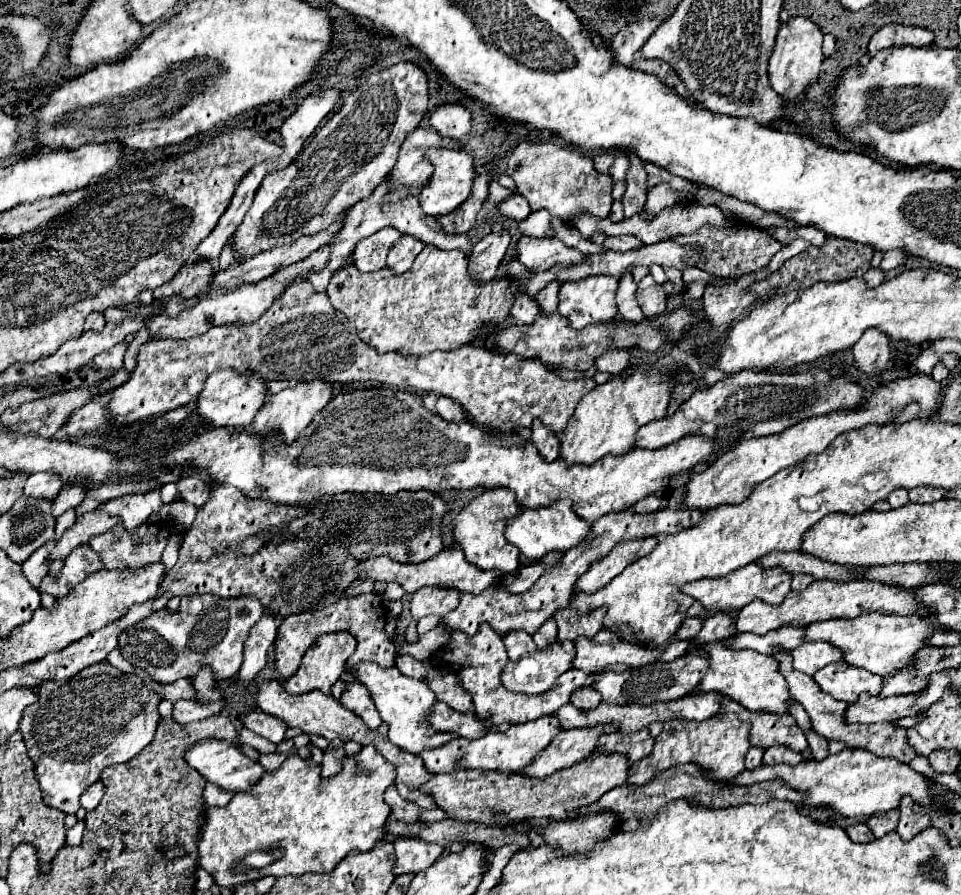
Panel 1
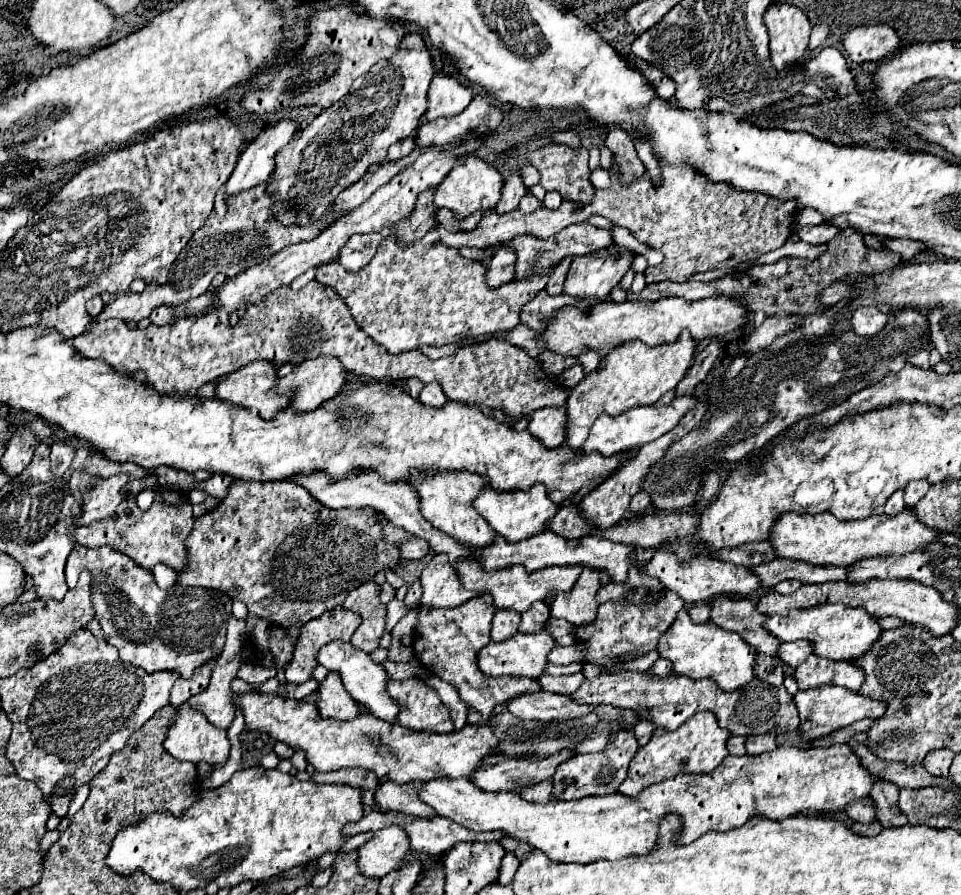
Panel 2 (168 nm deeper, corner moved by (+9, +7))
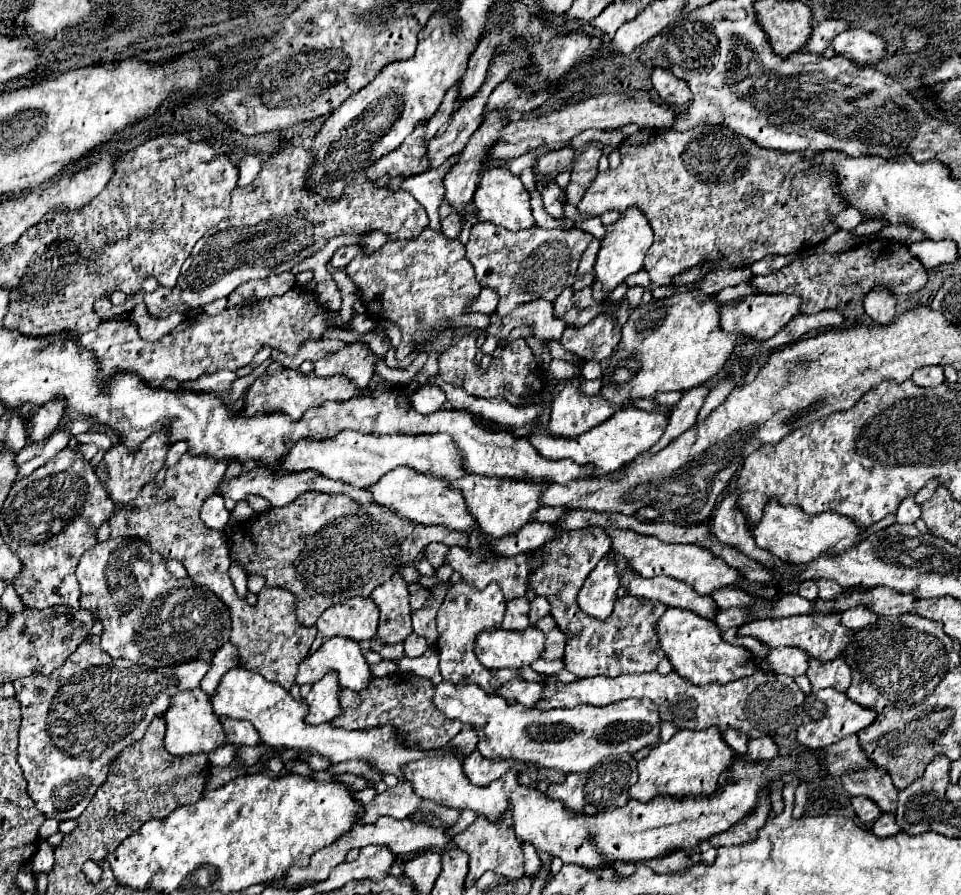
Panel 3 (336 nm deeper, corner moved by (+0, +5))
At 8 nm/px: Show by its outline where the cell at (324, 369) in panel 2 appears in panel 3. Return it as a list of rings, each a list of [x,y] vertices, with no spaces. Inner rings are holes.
[[[352,342],[340,352],[328,354],[322,360],[318,360],[314,364],[314,374],[316,376],[342,374],[352,378],[358,388],[366,388],[370,378],[374,376],[374,364],[376,364],[376,358],[370,352],[368,344]]]

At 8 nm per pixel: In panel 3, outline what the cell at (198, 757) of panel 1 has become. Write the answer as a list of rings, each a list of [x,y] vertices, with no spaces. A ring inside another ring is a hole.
[[[200,688],[184,690],[172,696],[170,708],[162,714],[166,722],[166,734],[164,734],[164,748],[172,756],[186,756],[186,754],[200,754],[200,752],[212,752],[214,748],[226,744],[224,728],[218,720],[218,716],[212,712],[212,704],[208,694],[204,694]]]

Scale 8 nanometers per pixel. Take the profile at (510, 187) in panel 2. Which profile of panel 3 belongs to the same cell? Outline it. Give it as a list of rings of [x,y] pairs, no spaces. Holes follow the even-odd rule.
[[[564,146],[560,150],[550,150],[544,154],[538,162],[538,172],[540,174],[552,174],[552,172],[562,172],[574,162],[574,150],[572,146]]]

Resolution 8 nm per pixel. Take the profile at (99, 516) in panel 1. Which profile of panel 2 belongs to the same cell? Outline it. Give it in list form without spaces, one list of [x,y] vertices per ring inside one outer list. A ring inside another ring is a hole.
[[[75,472],[71,474],[71,492],[79,492],[83,506],[79,518],[75,518],[75,526],[89,526],[97,520],[103,520],[115,512],[115,508],[123,502],[125,492],[123,486],[129,482],[127,474],[117,474],[107,480],[93,478],[89,474]]]

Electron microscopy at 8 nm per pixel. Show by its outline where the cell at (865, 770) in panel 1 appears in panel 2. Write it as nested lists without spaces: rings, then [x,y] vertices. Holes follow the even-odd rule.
[[[849,744],[809,750],[779,746],[759,756],[727,756],[709,774],[679,774],[645,788],[635,798],[613,792],[609,796],[531,804],[517,792],[485,792],[465,778],[433,778],[421,790],[421,800],[431,804],[439,816],[469,830],[503,830],[507,836],[539,848],[555,862],[585,864],[647,854],[655,844],[659,820],[671,812],[677,812],[683,820],[679,844],[691,844],[709,830],[735,828],[753,814],[783,820],[803,812],[841,812],[851,802],[867,798],[877,780]]]

